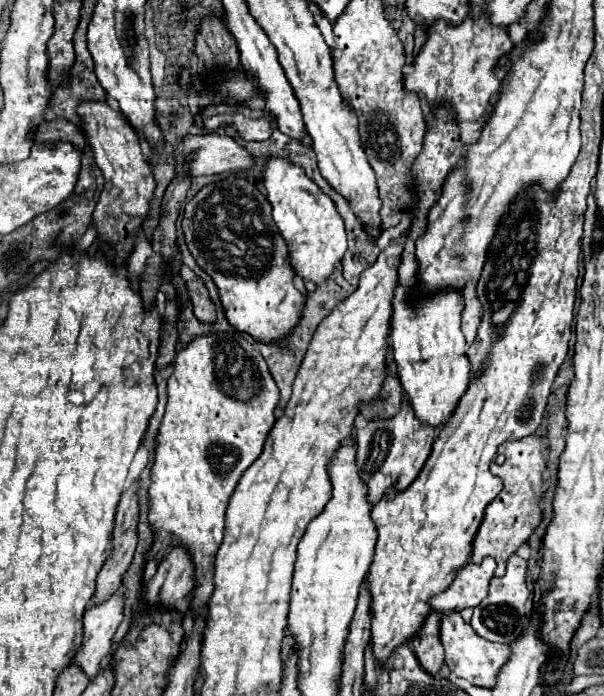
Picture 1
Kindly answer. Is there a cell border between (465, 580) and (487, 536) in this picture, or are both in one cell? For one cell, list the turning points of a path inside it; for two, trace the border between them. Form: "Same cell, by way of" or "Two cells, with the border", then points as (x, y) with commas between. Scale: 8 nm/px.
Two cells, with the border (471, 561), (475, 564), (480, 564), (486, 557), (493, 557), (497, 561), (497, 569), (495, 570), (494, 577)

